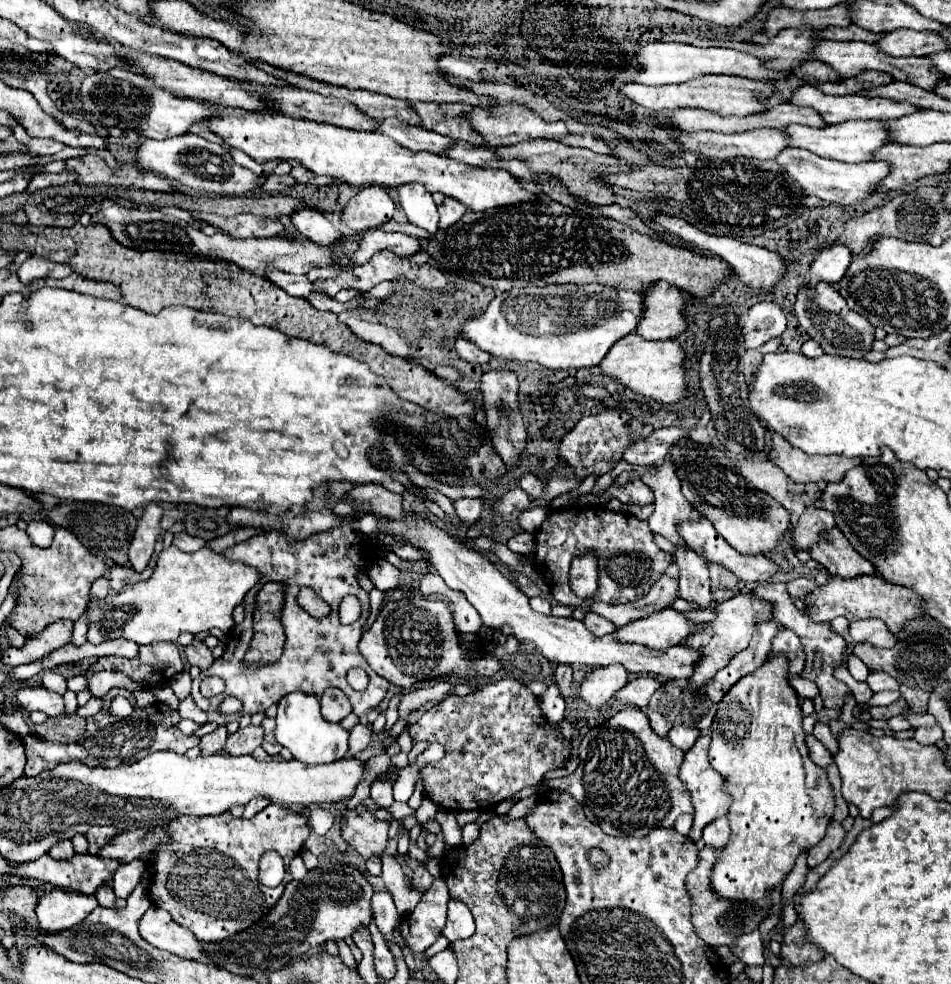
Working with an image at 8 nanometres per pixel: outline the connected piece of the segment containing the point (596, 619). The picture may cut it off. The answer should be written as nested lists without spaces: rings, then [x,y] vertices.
[[[586,612],[582,622],[588,628],[588,632],[592,632],[594,636],[606,636],[606,634],[612,634],[616,630],[616,626],[610,620],[606,620],[602,616],[596,616],[594,612]]]

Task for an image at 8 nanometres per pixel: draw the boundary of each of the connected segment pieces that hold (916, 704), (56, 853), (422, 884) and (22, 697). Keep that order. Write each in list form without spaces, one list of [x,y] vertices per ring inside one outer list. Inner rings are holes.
[[[900,686],[900,694],[908,700],[910,708],[916,712],[916,714],[924,714],[926,712],[926,704],[928,704],[928,696],[930,692],[924,692],[920,688],[908,688],[908,686]]]
[[[62,840],[58,842],[56,846],[50,848],[50,856],[54,856],[56,860],[68,860],[74,856],[74,850],[72,850],[72,842],[70,840]]]
[[[420,864],[420,866],[414,870],[412,882],[414,882],[418,888],[422,888],[422,890],[428,890],[428,888],[432,886],[434,878],[432,878],[432,876],[430,876],[430,872],[426,870],[426,866],[424,866],[424,864]]]
[[[22,688],[16,692],[16,702],[24,712],[40,710],[46,716],[64,714],[64,700],[60,694],[46,688]]]

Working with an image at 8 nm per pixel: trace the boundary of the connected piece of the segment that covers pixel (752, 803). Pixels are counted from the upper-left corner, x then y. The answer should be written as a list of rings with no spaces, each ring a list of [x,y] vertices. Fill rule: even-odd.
[[[770,656],[756,672],[740,678],[726,692],[724,700],[718,704],[718,710],[716,710],[716,716],[714,716],[714,722],[712,722],[710,764],[712,764],[714,770],[718,770],[724,776],[724,780],[726,780],[726,788],[724,790],[728,794],[732,794],[732,806],[728,810],[728,820],[730,820],[732,834],[730,834],[730,840],[728,840],[726,848],[720,852],[720,856],[718,856],[716,864],[714,864],[714,870],[712,870],[712,888],[716,890],[718,896],[726,896],[726,898],[734,898],[734,900],[748,900],[748,902],[754,902],[756,906],[770,908],[770,898],[766,898],[766,890],[770,890],[776,884],[780,884],[786,878],[786,874],[792,870],[796,856],[802,850],[809,850],[812,846],[815,846],[826,834],[826,828],[828,828],[828,824],[832,820],[832,812],[834,812],[834,794],[832,794],[832,786],[830,786],[830,782],[826,778],[826,772],[822,768],[818,768],[810,760],[810,756],[808,756],[803,720],[804,714],[802,714],[802,708],[800,708],[800,698],[798,698],[796,690],[788,682],[788,660],[784,660],[784,656]]]

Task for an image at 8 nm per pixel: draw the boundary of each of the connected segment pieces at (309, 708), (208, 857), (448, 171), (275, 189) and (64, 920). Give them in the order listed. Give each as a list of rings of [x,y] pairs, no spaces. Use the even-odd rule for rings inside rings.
[[[290,692],[278,702],[274,734],[278,744],[288,748],[302,764],[330,764],[344,758],[348,752],[348,732],[338,724],[326,722],[320,714],[318,698],[304,692]]]
[[[270,804],[262,812],[258,812],[254,818],[244,820],[244,818],[232,818],[230,812],[224,812],[220,816],[176,816],[168,824],[168,834],[170,834],[170,844],[160,846],[156,852],[156,858],[150,864],[152,882],[148,886],[148,894],[152,904],[164,908],[170,912],[172,920],[178,922],[180,926],[192,930],[198,940],[202,942],[222,942],[232,938],[238,932],[248,930],[252,924],[260,922],[272,906],[280,900],[286,882],[292,880],[290,876],[290,860],[300,852],[304,846],[310,828],[306,824],[306,818],[286,810],[278,804]],[[264,852],[278,852],[286,864],[286,878],[280,886],[276,888],[266,888],[258,880],[258,864],[260,856]]]
[[[222,108],[220,116],[212,116],[212,120],[204,120],[204,124],[230,148],[246,152],[258,164],[272,160],[294,160],[316,176],[330,176],[350,186],[390,188],[408,182],[420,182],[428,192],[442,192],[452,196],[472,212],[536,200],[534,194],[526,192],[518,180],[504,170],[468,166],[432,152],[412,152],[392,142],[388,136],[382,136],[380,132],[346,130],[320,122],[290,118],[276,112],[244,112],[238,108]]]
[[[270,174],[270,176],[266,176],[264,184],[260,184],[260,190],[263,193],[277,194],[282,192],[282,188],[288,188],[288,186],[292,186],[292,184],[294,184],[294,178],[292,178],[290,174],[286,174],[286,176]]]
[[[54,890],[40,898],[36,906],[40,934],[58,934],[76,924],[82,924],[86,916],[98,906],[94,896],[76,892]]]

